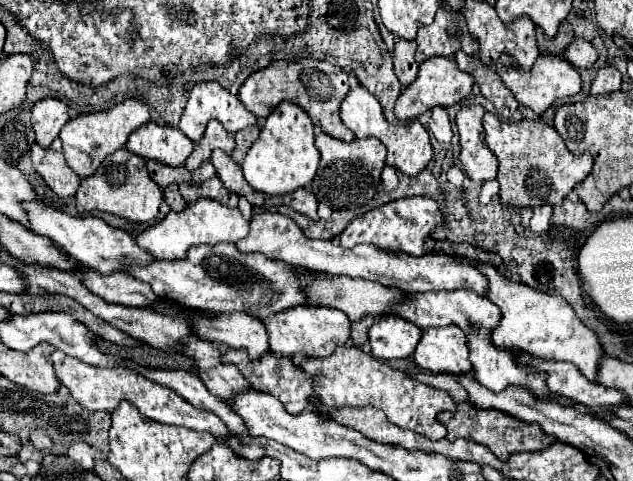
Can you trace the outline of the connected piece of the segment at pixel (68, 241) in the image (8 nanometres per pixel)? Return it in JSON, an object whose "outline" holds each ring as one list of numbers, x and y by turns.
{"outline":[[32,200,32,202,24,202,24,210,28,214,28,222,30,222,30,230,34,230,36,234,48,236,52,242,56,242,56,246,60,250,64,250,68,256,76,258,80,264,94,268,102,274,110,274,116,270,122,270,122,266,130,266,130,264,148,264,154,258,140,250,134,242,134,238,118,228,108,226,104,220,96,218,96,216,70,216,62,210,56,210,52,206,46,206,42,200]]}

